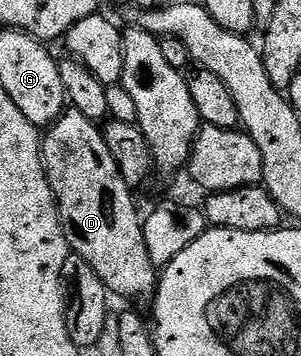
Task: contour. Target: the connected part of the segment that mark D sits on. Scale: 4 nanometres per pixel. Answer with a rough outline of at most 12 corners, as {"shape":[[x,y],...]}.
{"shape":[[97,121],[40,157],[69,249],[113,297],[155,297],[133,189]]}

